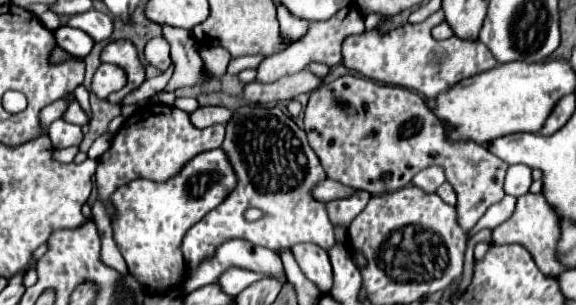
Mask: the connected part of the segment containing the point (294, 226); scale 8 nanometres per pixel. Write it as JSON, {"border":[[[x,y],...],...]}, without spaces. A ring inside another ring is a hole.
{"border":[[[240,105],[238,109],[232,111],[230,123],[226,123],[226,137],[222,147],[226,151],[226,155],[230,155],[230,163],[234,167],[234,173],[238,175],[238,183],[236,189],[230,191],[230,195],[216,207],[212,209],[198,225],[194,225],[182,243],[182,253],[186,257],[186,263],[190,267],[190,273],[198,267],[200,261],[208,259],[214,255],[216,247],[222,245],[228,239],[246,239],[254,245],[262,245],[268,247],[272,251],[278,251],[280,247],[292,247],[296,243],[314,243],[322,249],[330,249],[336,239],[334,239],[334,227],[328,219],[326,213],[326,205],[312,199],[310,191],[318,181],[326,179],[326,173],[316,157],[316,153],[310,149],[306,133],[296,127],[296,123],[284,115],[278,107],[262,107],[262,105]],[[248,207],[256,207],[262,209],[262,217],[258,221],[246,221],[244,219],[244,211]]]}

